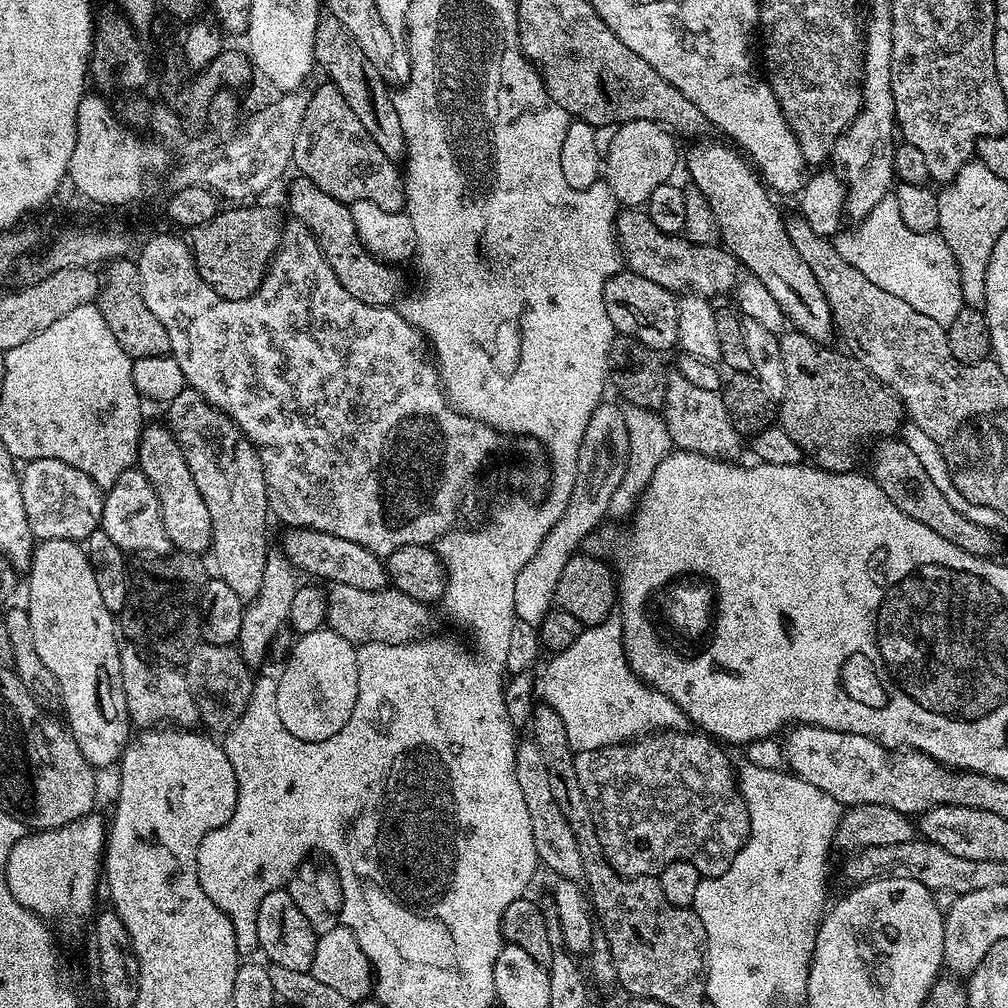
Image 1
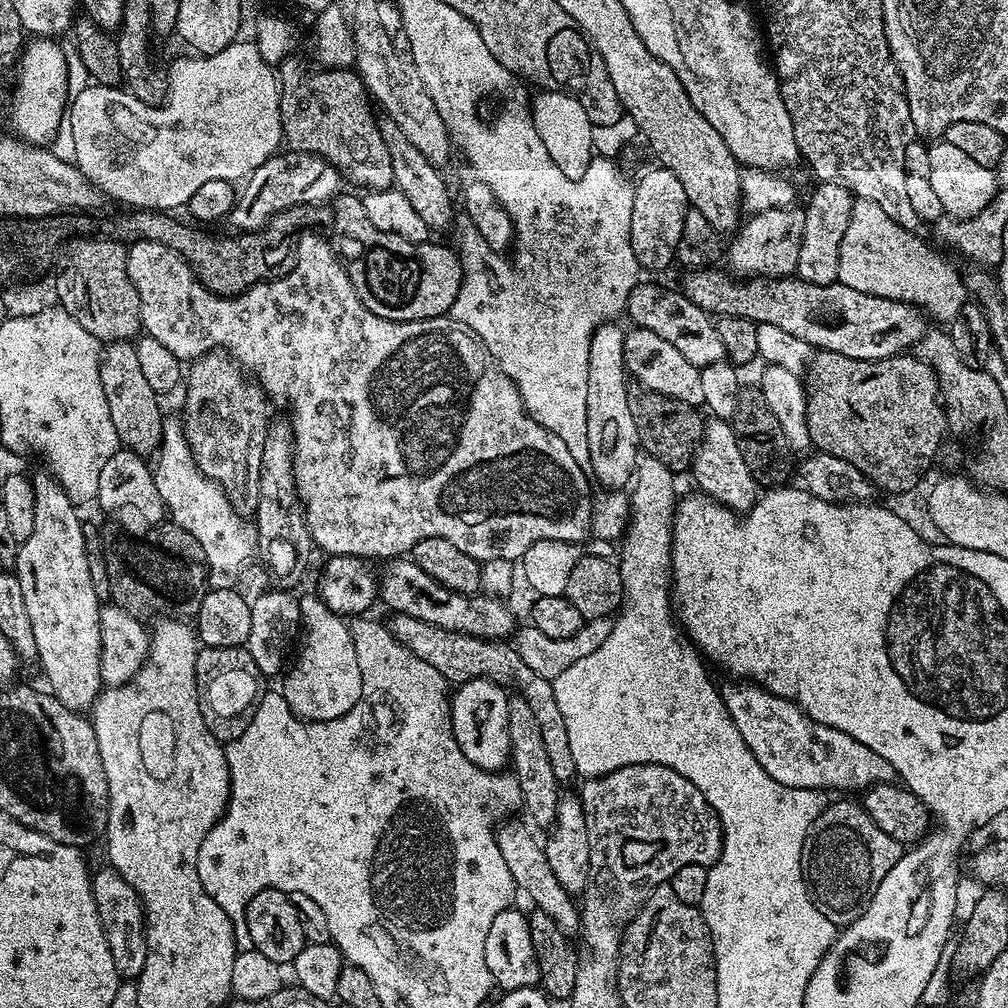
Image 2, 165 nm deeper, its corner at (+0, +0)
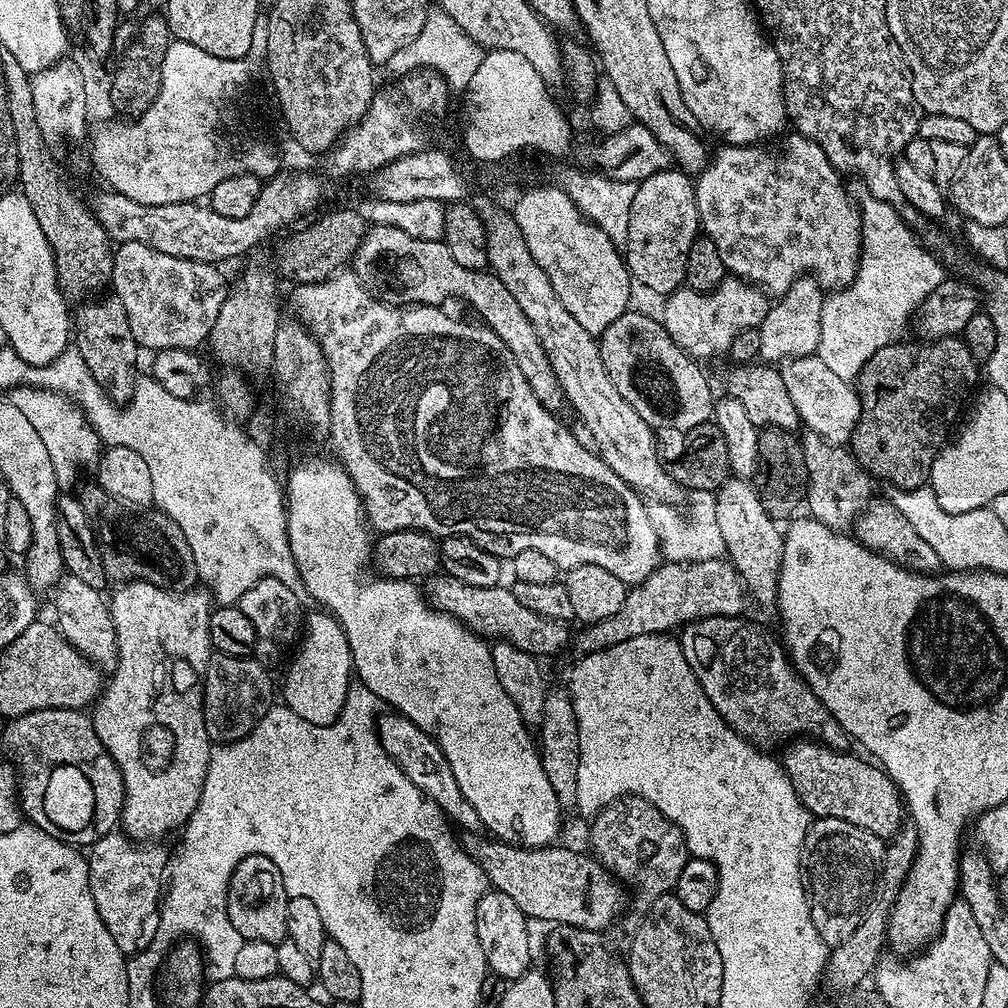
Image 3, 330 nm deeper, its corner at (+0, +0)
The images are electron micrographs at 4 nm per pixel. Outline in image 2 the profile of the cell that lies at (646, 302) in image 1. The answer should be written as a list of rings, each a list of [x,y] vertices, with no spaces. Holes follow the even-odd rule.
[[[641,282],[637,284],[636,289],[630,294],[626,316],[629,316],[635,327],[651,330],[658,334],[658,338],[666,338],[674,350],[682,353],[682,358],[690,362],[695,368],[705,368],[714,362],[724,360],[724,347],[722,338],[718,338],[713,317],[707,312],[703,312],[698,305],[690,302],[683,291],[672,288],[663,288],[660,284],[647,284]]]

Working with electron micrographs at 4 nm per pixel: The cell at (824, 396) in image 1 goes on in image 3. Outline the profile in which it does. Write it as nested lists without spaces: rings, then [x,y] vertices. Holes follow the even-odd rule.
[[[960,336],[904,343],[886,345],[860,368],[860,422],[852,435],[850,451],[869,476],[910,491],[931,481],[936,455],[949,443],[948,431],[964,404],[964,392],[976,384],[978,361],[966,350]]]

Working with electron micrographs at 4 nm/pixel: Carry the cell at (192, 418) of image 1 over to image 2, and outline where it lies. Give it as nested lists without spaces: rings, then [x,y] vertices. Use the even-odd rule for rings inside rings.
[[[217,350],[187,365],[183,392],[182,427],[197,470],[224,491],[230,506],[240,517],[255,517],[262,446],[266,446],[266,430],[270,423],[269,401],[263,388],[249,378],[227,352]]]

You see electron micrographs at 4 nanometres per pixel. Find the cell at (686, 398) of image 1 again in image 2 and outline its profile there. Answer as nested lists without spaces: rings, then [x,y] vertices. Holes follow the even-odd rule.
[[[709,419],[704,426],[704,433],[696,454],[692,457],[690,472],[696,475],[696,484],[701,493],[726,505],[737,514],[749,512],[758,499],[758,485],[746,466],[740,449],[740,436],[733,425],[726,420]]]

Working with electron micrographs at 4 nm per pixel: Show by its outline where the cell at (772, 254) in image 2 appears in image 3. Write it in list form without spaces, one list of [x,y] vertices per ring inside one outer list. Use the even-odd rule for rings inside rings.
[[[725,278],[710,292],[694,292],[681,286],[667,297],[662,323],[670,338],[693,358],[727,353],[728,347],[742,330],[759,328],[770,307],[763,288],[743,279]]]

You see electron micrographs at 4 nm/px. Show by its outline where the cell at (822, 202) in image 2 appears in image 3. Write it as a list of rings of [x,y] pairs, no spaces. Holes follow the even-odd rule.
[[[799,276],[769,307],[766,318],[760,323],[760,354],[764,362],[784,362],[794,356],[811,356],[820,347],[822,334],[822,306],[826,299],[825,289],[820,287],[815,276]]]

